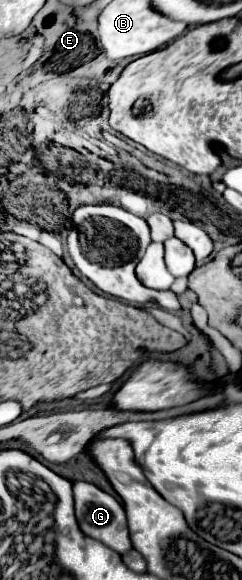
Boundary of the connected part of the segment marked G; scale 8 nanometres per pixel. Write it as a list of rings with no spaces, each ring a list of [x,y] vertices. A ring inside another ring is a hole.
[[[75,481],[73,495],[75,495],[75,515],[77,515],[81,531],[93,539],[103,541],[107,547],[115,549],[121,555],[127,553],[131,549],[131,541],[129,541],[125,509],[121,507],[121,503],[117,503],[113,495],[101,491],[97,485],[87,483],[87,481]]]

